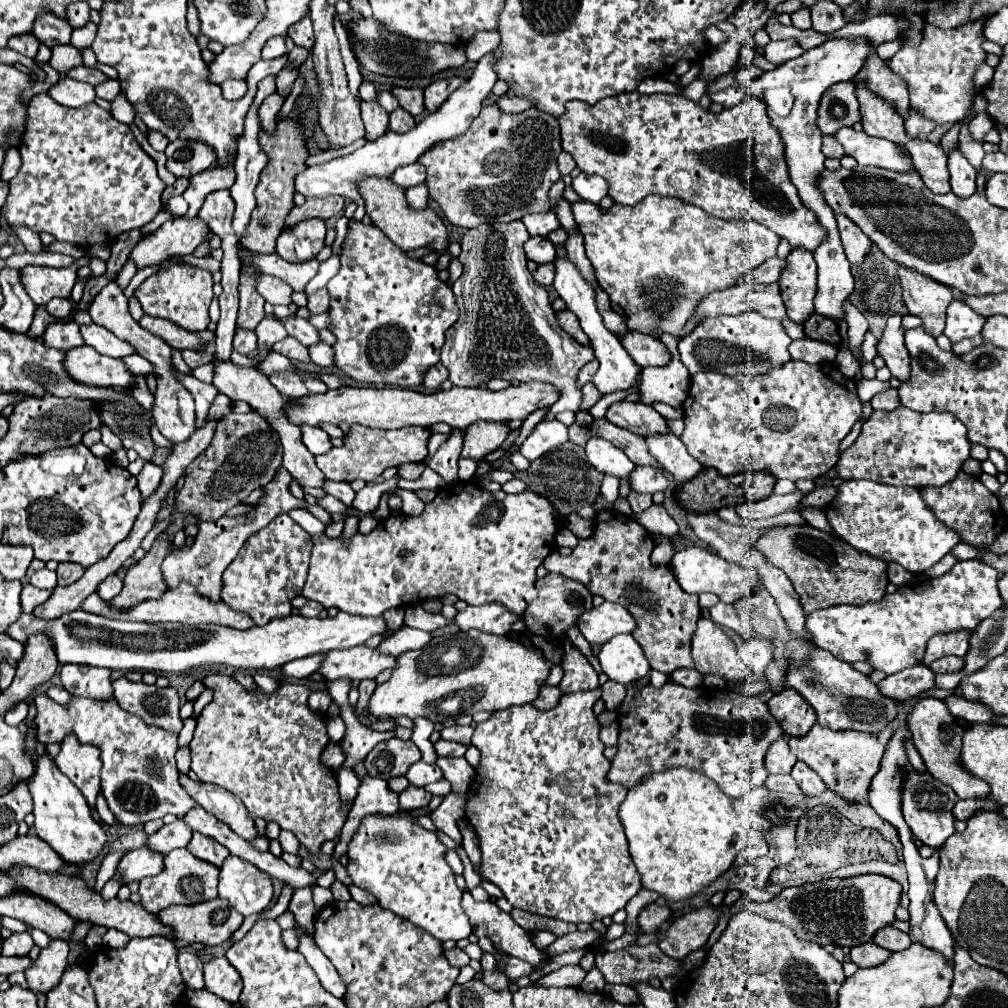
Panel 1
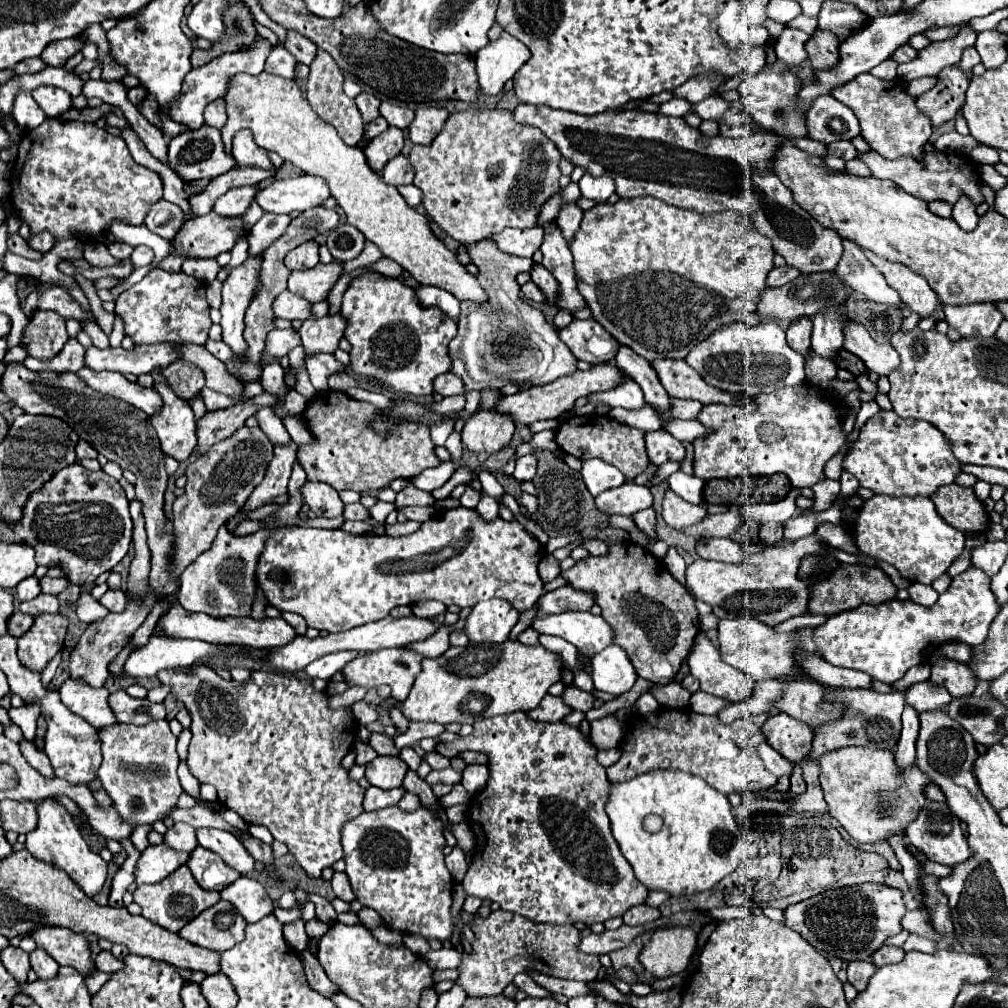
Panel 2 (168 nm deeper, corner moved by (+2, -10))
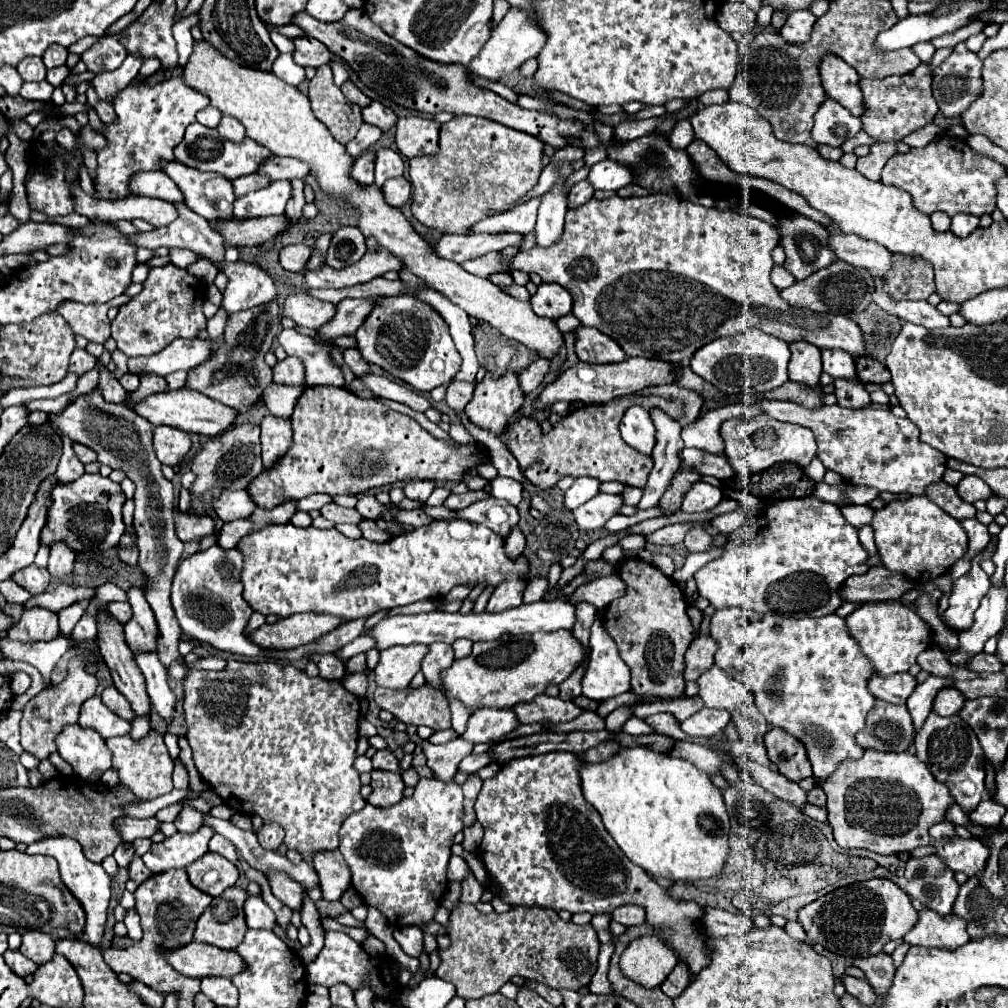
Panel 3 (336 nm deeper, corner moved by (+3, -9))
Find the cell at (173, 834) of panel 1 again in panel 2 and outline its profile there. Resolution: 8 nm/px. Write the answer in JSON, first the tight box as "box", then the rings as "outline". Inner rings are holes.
{"box":[165,822,197,852],"outline":[[[175,822],[167,834],[165,834],[165,844],[175,848],[175,850],[185,850],[185,852],[191,852],[197,848],[197,842],[195,842],[195,828],[193,826],[187,826],[183,822]]]}

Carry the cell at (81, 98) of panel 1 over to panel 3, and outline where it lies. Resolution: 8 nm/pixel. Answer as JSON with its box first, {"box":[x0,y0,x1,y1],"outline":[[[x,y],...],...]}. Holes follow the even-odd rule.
{"box":[20,81,54,101],"outline":[[[48,81],[24,83],[20,89],[20,95],[24,99],[30,99],[30,101],[50,101],[52,93],[54,93],[54,85],[50,85]]]}

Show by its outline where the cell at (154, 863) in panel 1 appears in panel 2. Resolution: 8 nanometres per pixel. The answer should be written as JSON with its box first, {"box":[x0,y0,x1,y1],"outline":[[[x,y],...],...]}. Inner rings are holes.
{"box":[135,844,189,884],"outline":[[[167,844],[149,846],[145,852],[141,852],[141,858],[137,862],[135,872],[135,884],[157,884],[163,878],[167,878],[171,872],[175,872],[179,866],[183,866],[189,858],[189,852],[177,852],[171,850]]]}

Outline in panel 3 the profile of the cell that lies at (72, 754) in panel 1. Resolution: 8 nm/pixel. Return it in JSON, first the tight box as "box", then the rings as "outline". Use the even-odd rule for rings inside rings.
{"box":[54,723,112,783],"outline":[[[78,723],[66,725],[54,737],[54,743],[60,757],[72,765],[74,775],[88,783],[98,783],[102,773],[112,767],[112,753],[94,729],[80,727]]]}

